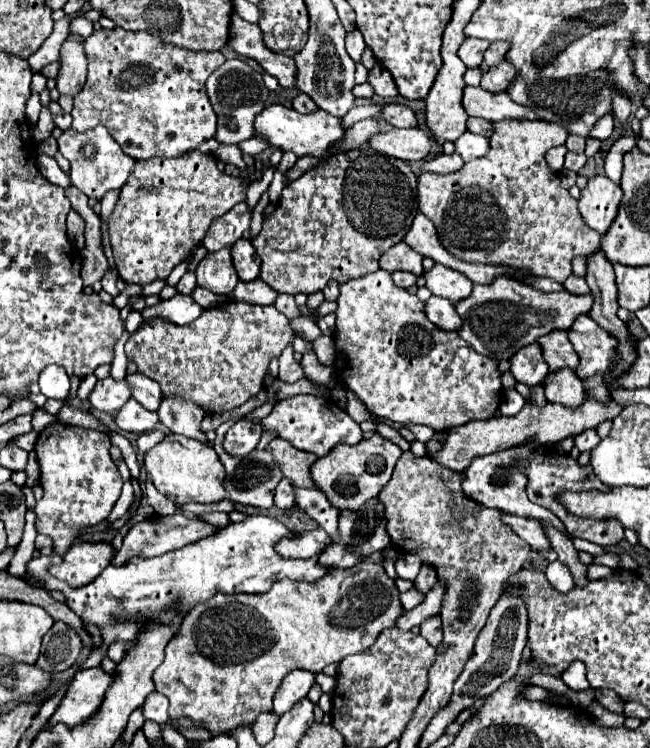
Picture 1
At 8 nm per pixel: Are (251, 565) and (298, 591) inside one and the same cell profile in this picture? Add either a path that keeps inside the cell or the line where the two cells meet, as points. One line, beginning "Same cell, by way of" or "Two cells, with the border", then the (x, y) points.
Two cells, with the border (246, 594), (264, 594), (279, 580), (289, 579), (315, 583), (323, 578)

